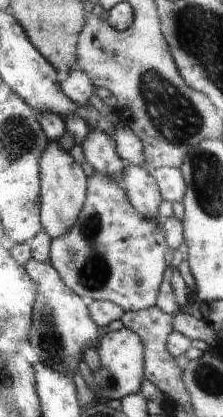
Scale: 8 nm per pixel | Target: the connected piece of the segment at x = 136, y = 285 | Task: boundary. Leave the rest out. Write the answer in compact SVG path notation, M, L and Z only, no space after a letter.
M96 172L90 178L89 198L79 223L67 235L53 240L50 262L60 272L68 287L89 301L111 301L126 311L156 307L166 281L166 254L170 250L162 224L158 219L146 219L137 212L120 181Z

